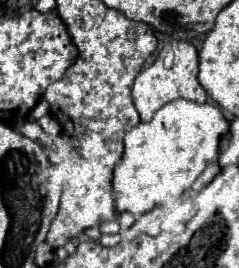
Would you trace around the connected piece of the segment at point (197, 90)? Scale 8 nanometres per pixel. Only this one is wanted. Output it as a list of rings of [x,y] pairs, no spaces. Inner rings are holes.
[[[169,42],[159,58],[151,64],[145,66],[133,86],[131,86],[131,94],[133,94],[133,102],[135,108],[141,116],[143,122],[149,122],[153,118],[153,114],[167,102],[175,100],[175,98],[187,98],[193,102],[207,102],[207,92],[205,88],[197,82],[197,72],[199,72],[199,60],[197,60],[197,50],[195,46],[191,46],[189,42]]]

